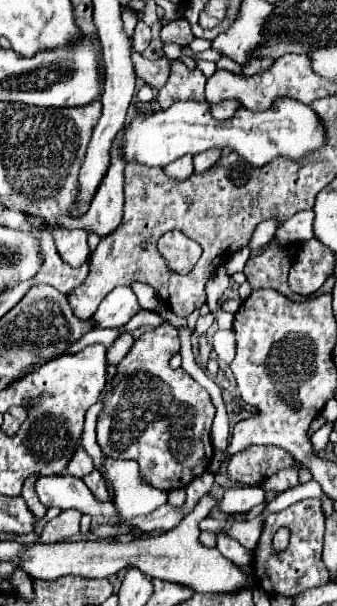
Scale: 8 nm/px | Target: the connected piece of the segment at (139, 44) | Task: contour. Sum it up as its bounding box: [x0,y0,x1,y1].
[132,19,150,53]

